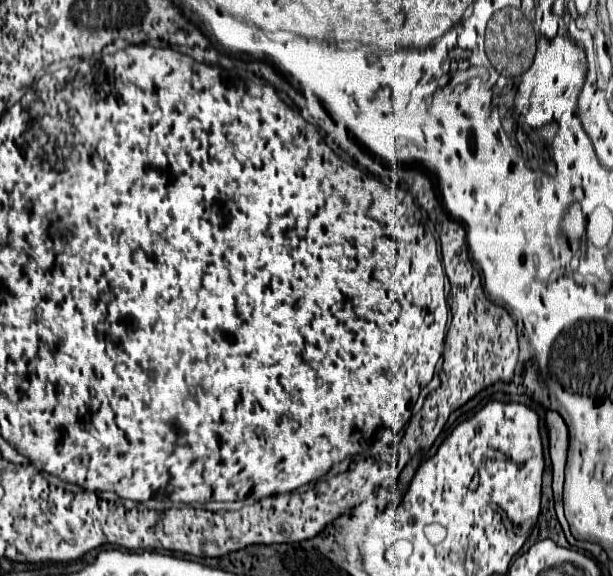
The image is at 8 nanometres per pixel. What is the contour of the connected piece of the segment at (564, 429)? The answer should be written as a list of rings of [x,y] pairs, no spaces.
[[[548,410],[546,414],[546,424],[550,430],[550,458],[552,458],[552,468],[554,468],[554,508],[564,531],[567,541],[571,546],[581,549],[581,541],[576,540],[569,529],[569,524],[565,518],[562,501],[562,484],[564,484],[564,464],[566,464],[566,454],[568,454],[568,426],[562,420],[562,416],[554,410]]]

